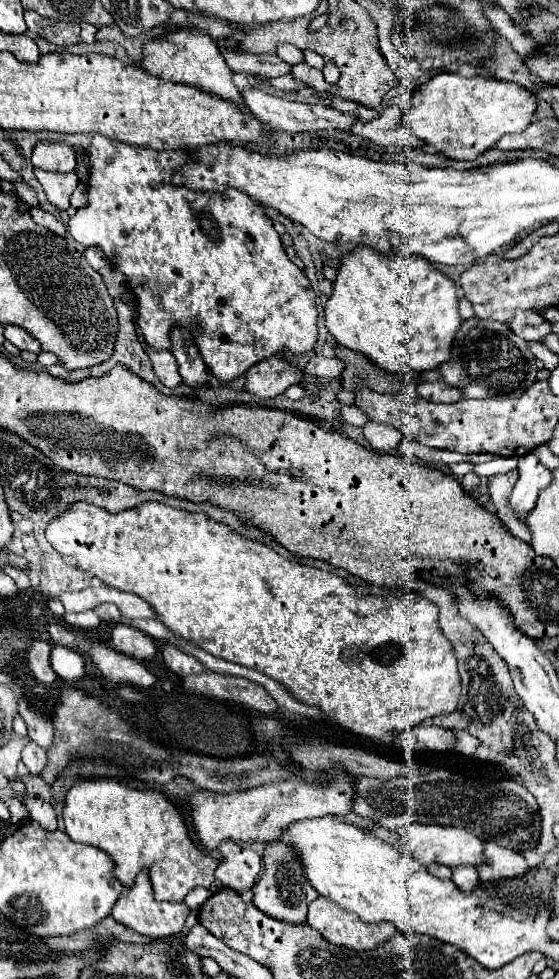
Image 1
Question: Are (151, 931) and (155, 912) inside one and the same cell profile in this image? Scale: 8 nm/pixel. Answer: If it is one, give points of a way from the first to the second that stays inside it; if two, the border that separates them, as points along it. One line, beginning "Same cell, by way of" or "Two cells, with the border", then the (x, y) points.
Same cell, by way of (161, 930)

